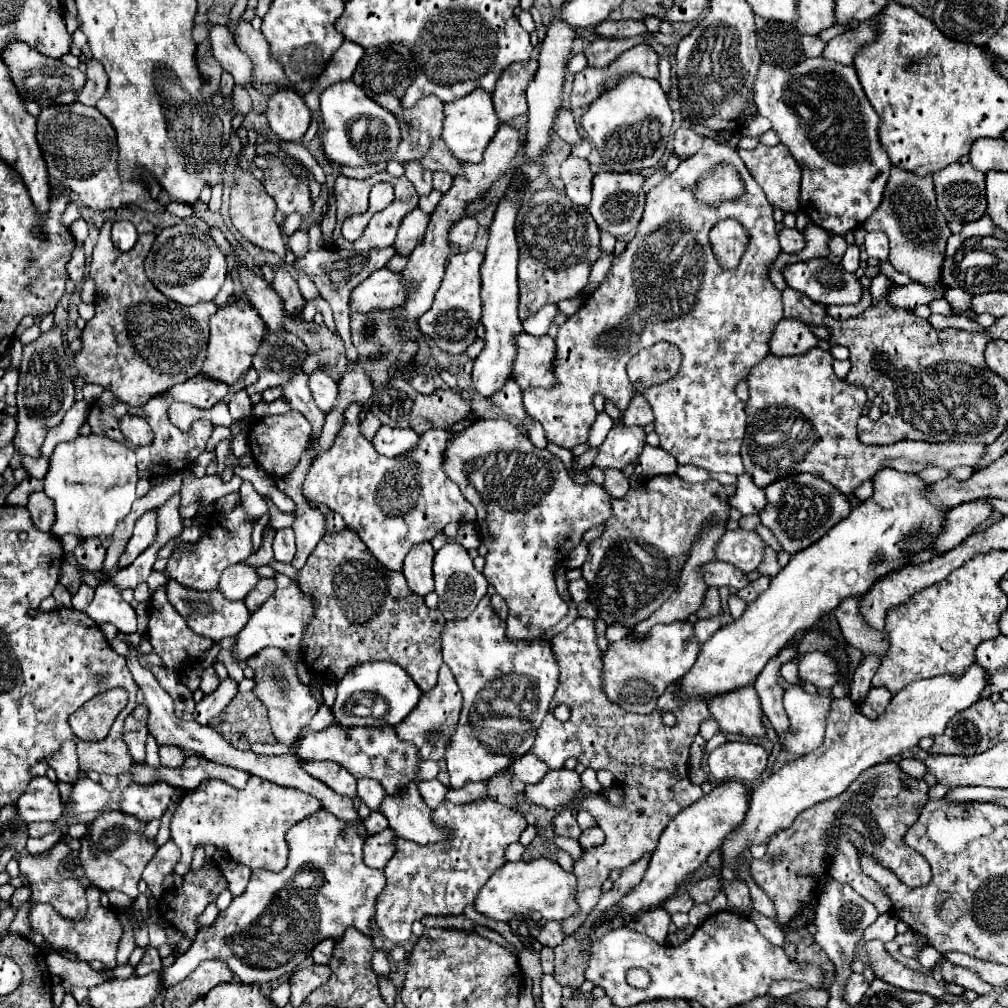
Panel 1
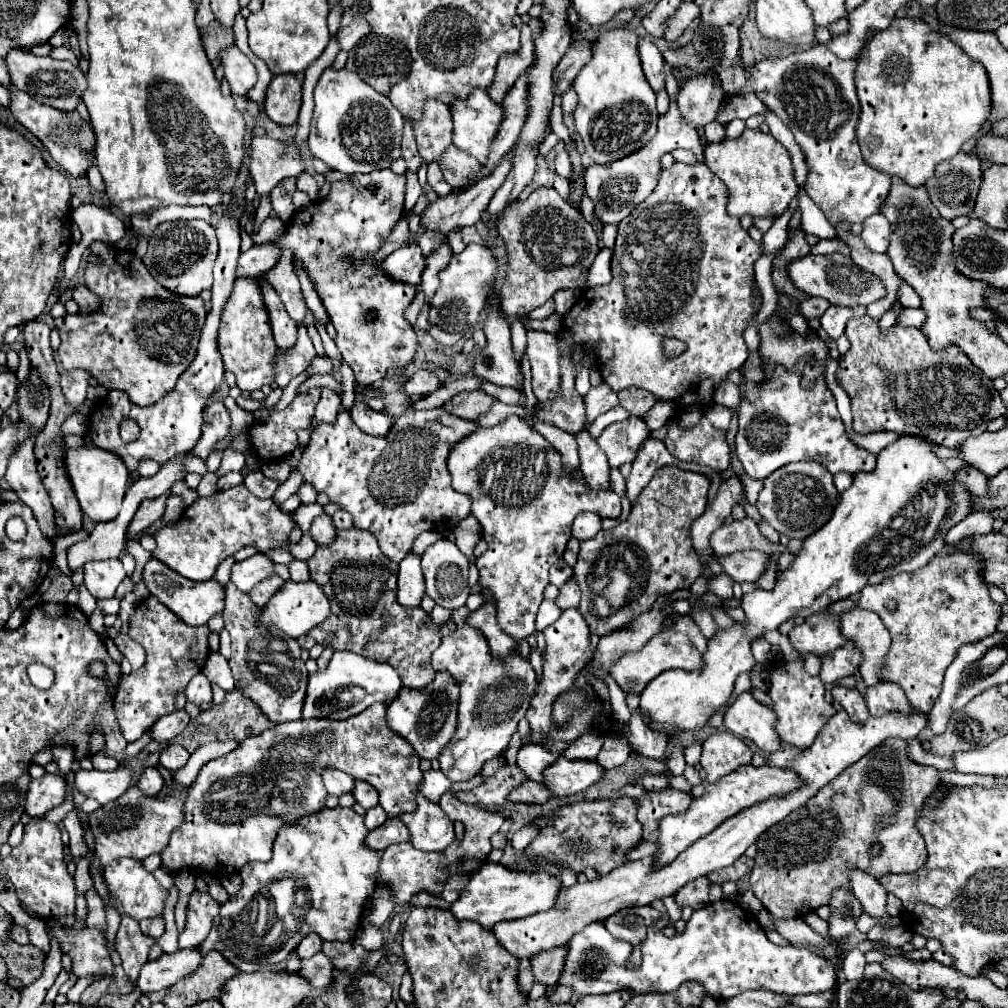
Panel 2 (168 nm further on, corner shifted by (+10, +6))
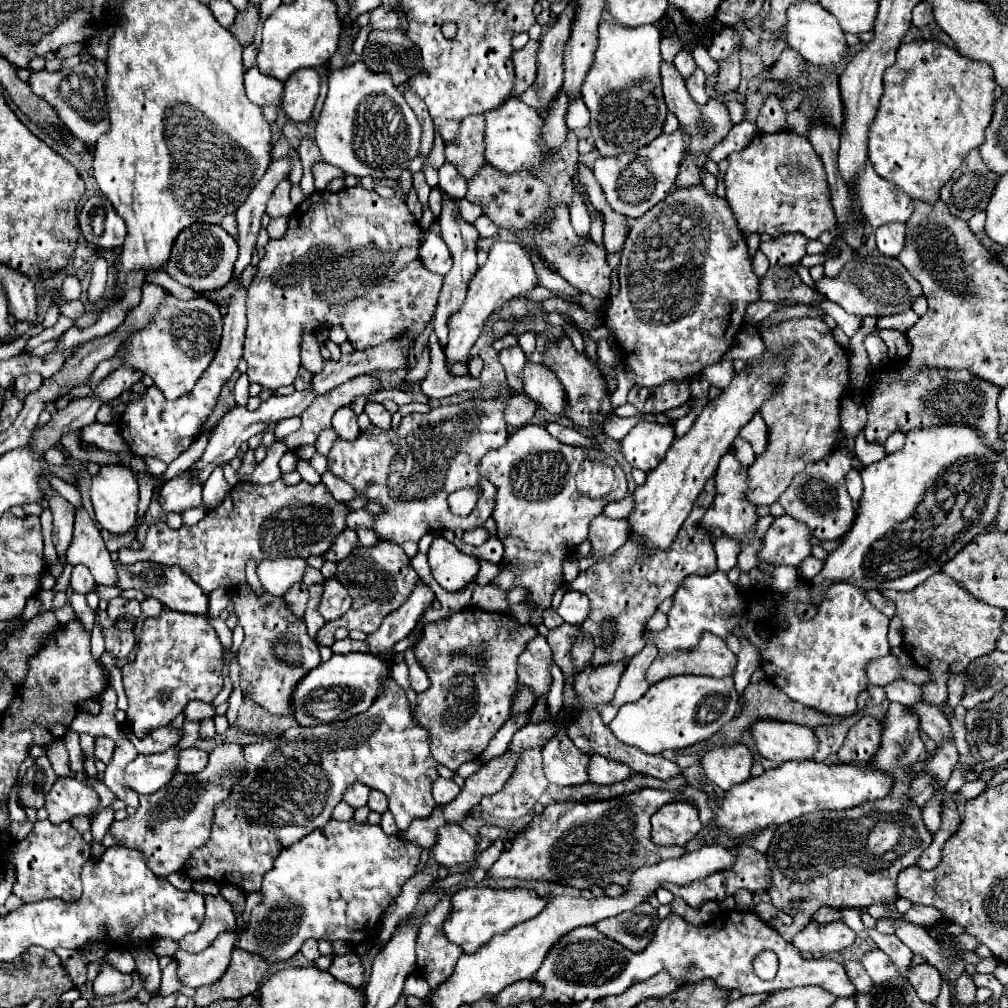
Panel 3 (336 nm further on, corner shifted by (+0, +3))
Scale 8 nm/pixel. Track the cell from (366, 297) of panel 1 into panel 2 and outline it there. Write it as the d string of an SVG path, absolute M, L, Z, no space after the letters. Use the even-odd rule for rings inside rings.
M408 244L386 256L382 266L392 278L398 278L398 282L402 280L402 282L418 284L426 268L426 256L422 254L418 244Z

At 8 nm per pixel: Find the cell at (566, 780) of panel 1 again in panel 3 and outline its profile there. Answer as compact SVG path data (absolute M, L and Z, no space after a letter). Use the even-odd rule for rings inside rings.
M592 755L592 765L588 765L588 781L596 785L612 785L628 779L632 771L628 765L622 765L618 761L608 761L600 755Z

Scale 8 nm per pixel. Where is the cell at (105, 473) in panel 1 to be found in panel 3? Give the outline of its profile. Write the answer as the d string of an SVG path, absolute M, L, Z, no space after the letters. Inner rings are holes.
M102 465L100 473L90 481L90 497L98 523L110 533L126 533L132 529L138 511L138 483L134 473L124 465Z

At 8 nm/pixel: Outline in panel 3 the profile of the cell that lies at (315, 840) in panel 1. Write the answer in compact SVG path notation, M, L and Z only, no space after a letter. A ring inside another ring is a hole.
M330 819L328 825L314 829L276 857L272 871L262 881L262 901L252 909L244 929L238 929L236 947L248 953L258 953L268 963L286 961L300 951L306 939L348 941L354 945L366 943L370 931L378 925L386 907L398 897L402 885L414 875L418 865L418 849L412 843L400 841L396 835L386 835L378 825Z

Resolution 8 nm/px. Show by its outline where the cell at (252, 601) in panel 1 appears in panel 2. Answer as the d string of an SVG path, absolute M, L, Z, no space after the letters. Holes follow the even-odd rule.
M274 576L274 578L266 578L266 582L260 582L258 586L254 586L254 590L250 592L250 598L254 602L258 602L260 608L264 608L270 598L284 586L284 580L280 576Z

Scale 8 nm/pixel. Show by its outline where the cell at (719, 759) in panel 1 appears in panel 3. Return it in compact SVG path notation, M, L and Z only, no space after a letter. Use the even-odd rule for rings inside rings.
M744 743L720 745L702 757L702 769L720 789L728 791L732 785L750 777L752 761L752 753Z

